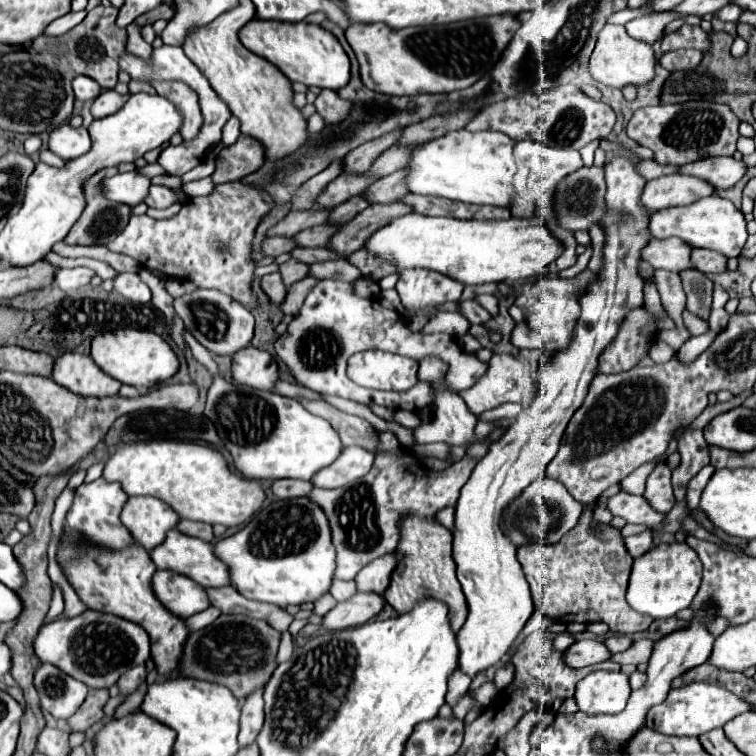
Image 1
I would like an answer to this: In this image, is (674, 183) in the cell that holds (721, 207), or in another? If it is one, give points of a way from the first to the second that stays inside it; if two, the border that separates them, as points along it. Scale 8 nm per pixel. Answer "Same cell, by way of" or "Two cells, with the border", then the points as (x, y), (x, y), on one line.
Two cells, with the border (650, 213), (670, 207), (688, 206), (701, 198), (706, 198), (716, 193)

